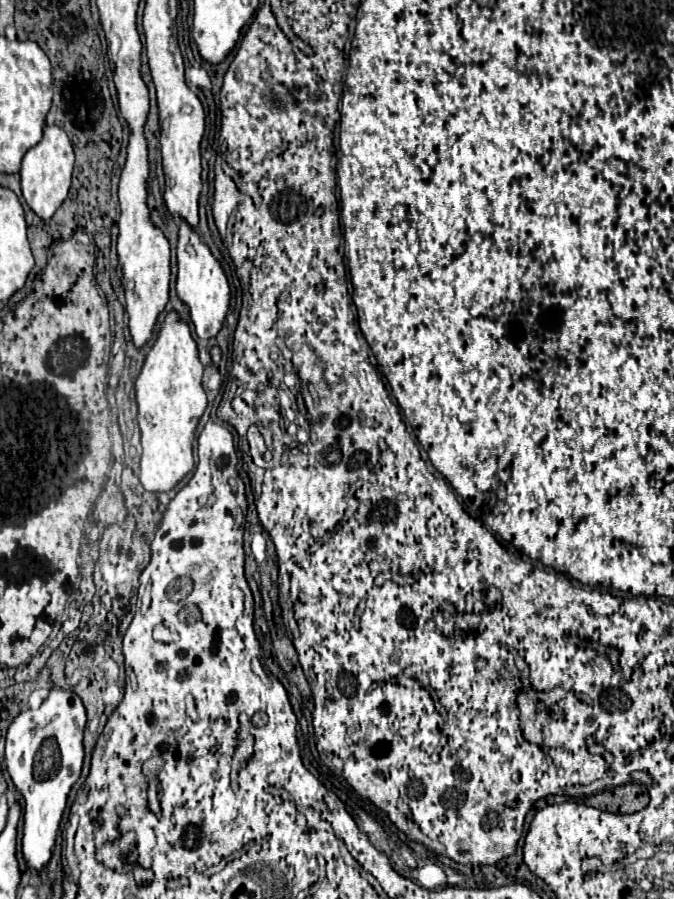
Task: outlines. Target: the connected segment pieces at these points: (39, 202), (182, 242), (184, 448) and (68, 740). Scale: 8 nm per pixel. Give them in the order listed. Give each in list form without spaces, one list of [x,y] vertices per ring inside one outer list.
[[[46,126],[44,138],[24,154],[22,168],[20,168],[22,196],[26,204],[42,220],[50,220],[54,212],[60,208],[60,204],[66,200],[68,190],[70,190],[70,180],[72,180],[72,166],[74,166],[72,142],[66,136],[66,132],[58,126]]]
[[[180,222],[176,252],[178,252],[178,278],[176,278],[178,298],[188,306],[196,334],[200,338],[214,338],[220,332],[230,306],[230,286],[226,274],[220,262],[208,250],[208,246],[202,244],[200,236],[186,222]]]
[[[170,312],[136,380],[138,424],[142,432],[140,482],[148,492],[162,494],[172,490],[194,468],[192,442],[196,436],[196,426],[206,410],[202,370],[198,348],[190,336],[188,324],[178,320],[176,312]]]
[[[52,690],[38,710],[26,710],[10,724],[6,734],[6,770],[24,796],[22,854],[34,874],[42,874],[52,858],[56,834],[66,808],[68,794],[82,772],[82,732],[86,710],[82,700],[68,690]]]

